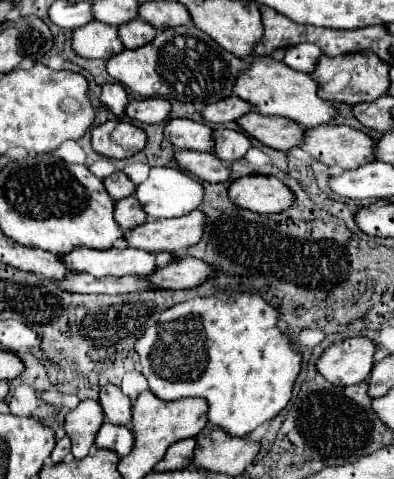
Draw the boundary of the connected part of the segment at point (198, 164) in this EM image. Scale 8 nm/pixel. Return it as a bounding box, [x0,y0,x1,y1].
[175,151,231,183]

